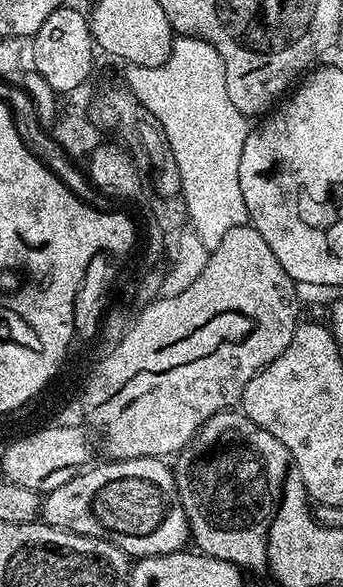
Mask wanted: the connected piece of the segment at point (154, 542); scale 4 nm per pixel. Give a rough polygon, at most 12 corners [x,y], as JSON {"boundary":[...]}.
{"boundary":[[171,465],[87,467],[41,519],[131,558],[183,551]]}

